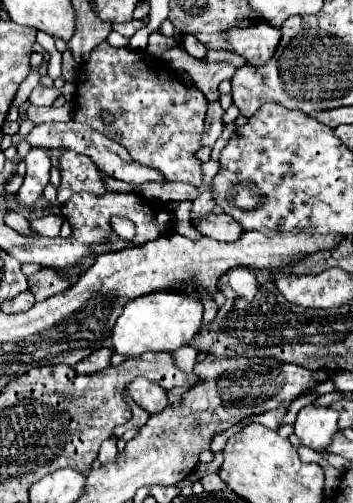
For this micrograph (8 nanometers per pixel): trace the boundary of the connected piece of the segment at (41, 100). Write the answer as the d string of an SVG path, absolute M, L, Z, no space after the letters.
M38 84L34 90L32 90L32 94L30 94L30 104L34 104L34 106L52 106L54 104L54 100L58 98L58 94L60 94L60 90L56 90L56 88L46 88L46 86L42 86L42 84Z

